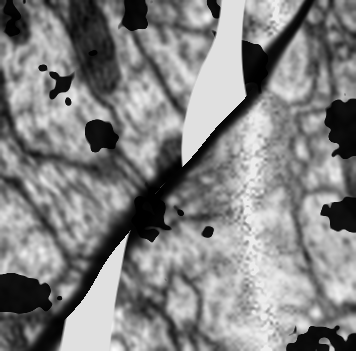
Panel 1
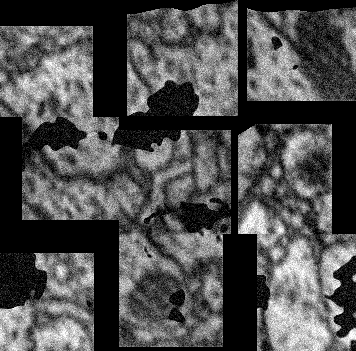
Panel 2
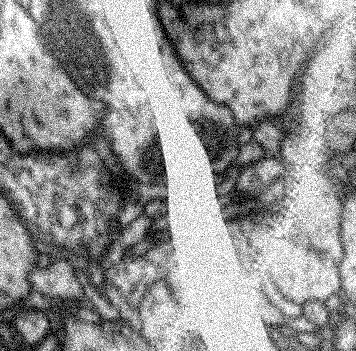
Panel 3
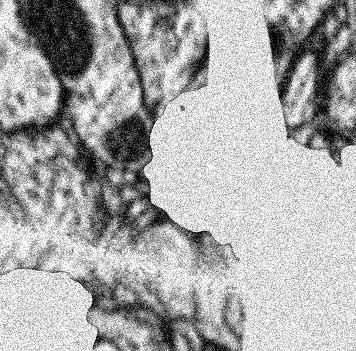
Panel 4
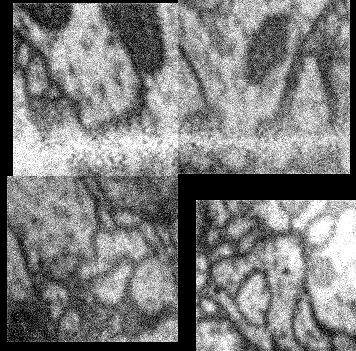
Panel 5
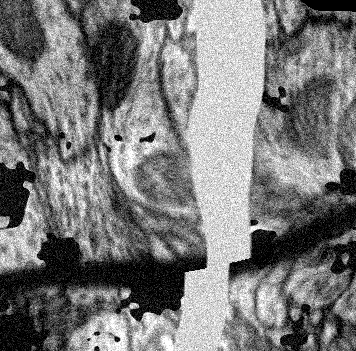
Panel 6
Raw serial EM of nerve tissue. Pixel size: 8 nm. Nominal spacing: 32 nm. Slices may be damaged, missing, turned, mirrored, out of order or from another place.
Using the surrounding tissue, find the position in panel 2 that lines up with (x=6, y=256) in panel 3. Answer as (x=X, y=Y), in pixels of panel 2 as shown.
(x=0, y=317)

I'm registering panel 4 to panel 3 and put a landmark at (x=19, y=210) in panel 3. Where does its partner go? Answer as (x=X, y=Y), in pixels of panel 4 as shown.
(x=13, y=194)

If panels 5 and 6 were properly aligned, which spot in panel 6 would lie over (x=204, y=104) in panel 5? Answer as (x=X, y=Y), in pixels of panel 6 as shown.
(x=179, y=142)

